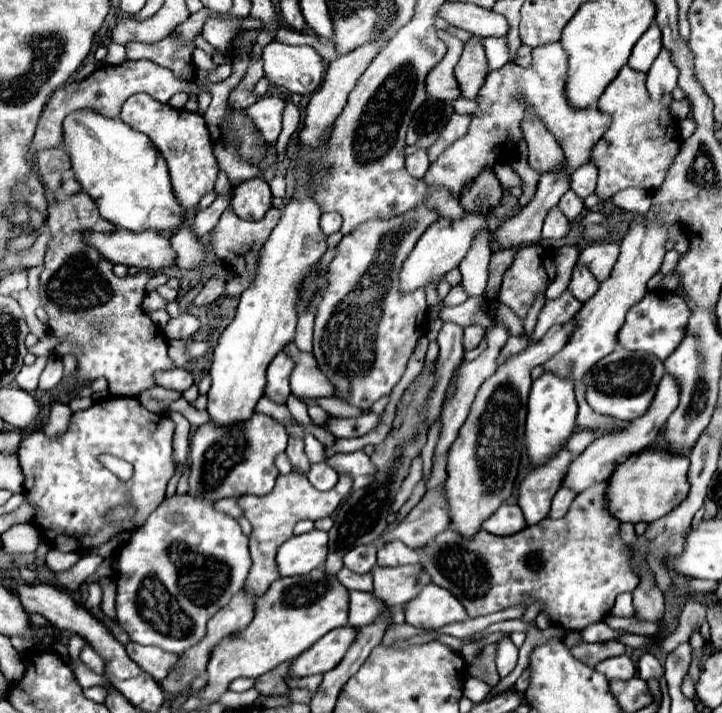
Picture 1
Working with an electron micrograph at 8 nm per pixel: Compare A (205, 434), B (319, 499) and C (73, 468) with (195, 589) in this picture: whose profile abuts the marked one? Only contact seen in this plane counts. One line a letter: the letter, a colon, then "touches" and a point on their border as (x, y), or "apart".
A: touches (199, 498)
B: touches (251, 560)
C: touches (149, 514)

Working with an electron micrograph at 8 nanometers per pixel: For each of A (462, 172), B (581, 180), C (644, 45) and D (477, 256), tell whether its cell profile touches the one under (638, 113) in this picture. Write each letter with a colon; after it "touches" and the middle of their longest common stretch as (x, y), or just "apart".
A: touches (605, 132)
B: touches (597, 174)
C: touches (636, 69)
D: apart

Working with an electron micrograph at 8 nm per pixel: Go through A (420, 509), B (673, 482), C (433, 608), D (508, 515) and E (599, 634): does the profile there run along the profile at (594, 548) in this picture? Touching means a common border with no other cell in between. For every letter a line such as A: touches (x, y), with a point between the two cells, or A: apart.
A: touches (436, 535)
B: touches (607, 502)
C: touches (453, 595)
D: touches (504, 536)
E: touches (591, 624)

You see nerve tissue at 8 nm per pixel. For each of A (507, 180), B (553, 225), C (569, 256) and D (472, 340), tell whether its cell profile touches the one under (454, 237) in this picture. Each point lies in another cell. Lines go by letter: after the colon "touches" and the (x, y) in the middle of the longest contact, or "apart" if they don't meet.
A: apart
B: apart
C: apart
D: apart

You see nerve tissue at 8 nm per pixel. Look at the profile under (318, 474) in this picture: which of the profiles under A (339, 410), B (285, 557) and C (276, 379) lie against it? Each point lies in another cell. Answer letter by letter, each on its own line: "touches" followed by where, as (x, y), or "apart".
A: apart
B: apart
C: apart

